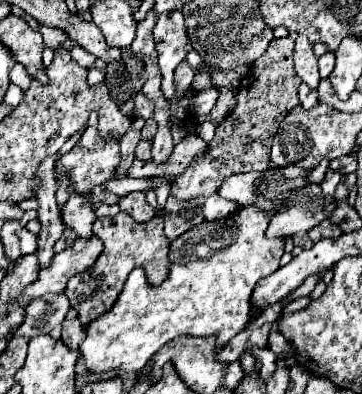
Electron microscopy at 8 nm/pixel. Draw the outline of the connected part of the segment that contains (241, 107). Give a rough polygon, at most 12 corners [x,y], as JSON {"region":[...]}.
{"region":[[290,37],[272,39],[240,81],[210,153],[174,183],[168,241],[204,221],[232,173],[270,167],[298,105]]}

